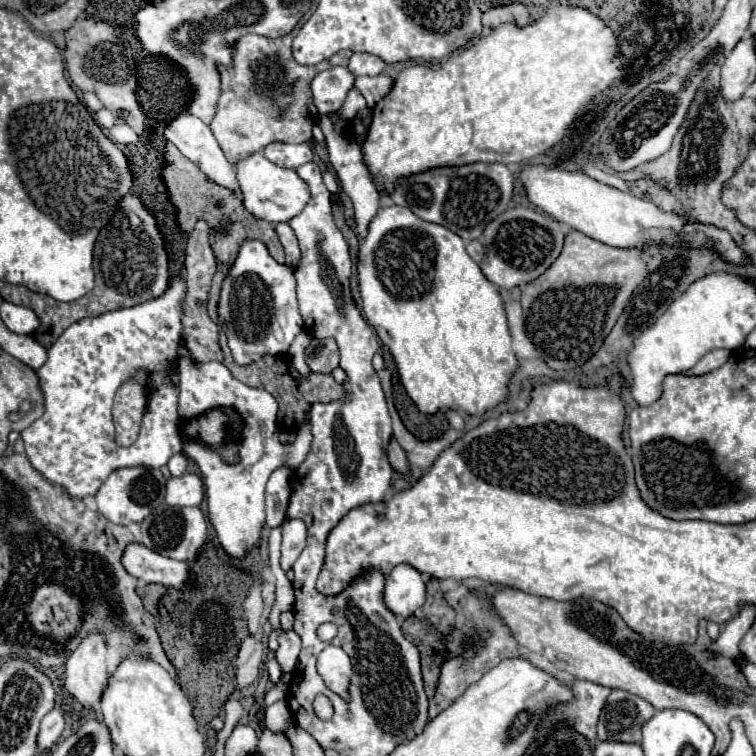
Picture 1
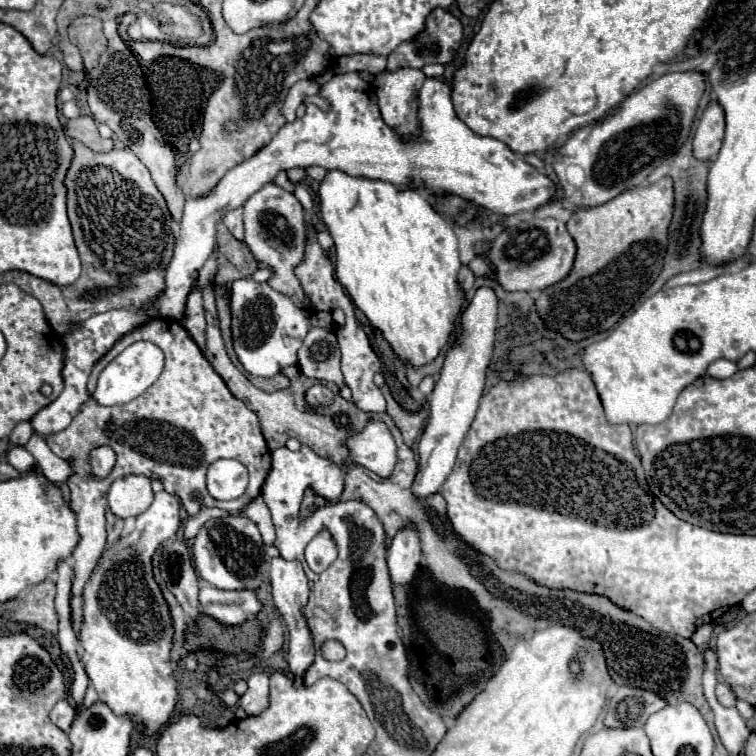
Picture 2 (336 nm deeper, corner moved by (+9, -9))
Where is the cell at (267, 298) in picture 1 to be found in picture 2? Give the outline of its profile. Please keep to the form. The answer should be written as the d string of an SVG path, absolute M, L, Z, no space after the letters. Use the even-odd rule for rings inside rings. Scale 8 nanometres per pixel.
M242 278L232 284L230 308L234 350L252 376L272 378L286 366L298 362L298 350L308 332L310 320L288 296L272 290L266 282L258 284L250 278Z

